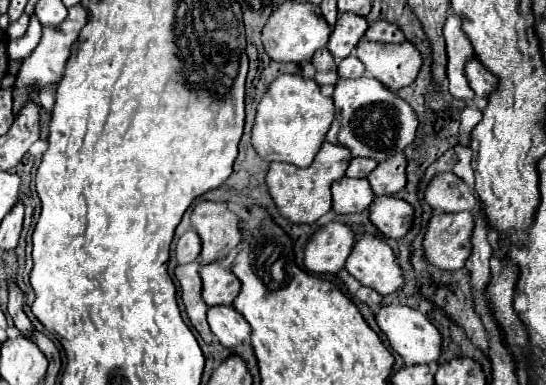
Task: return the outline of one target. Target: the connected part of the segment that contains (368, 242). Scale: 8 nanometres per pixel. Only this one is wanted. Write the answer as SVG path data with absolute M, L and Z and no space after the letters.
M363 235L355 243L345 269L361 285L375 289L383 297L401 291L405 285L403 271L395 263L391 247L373 235Z

